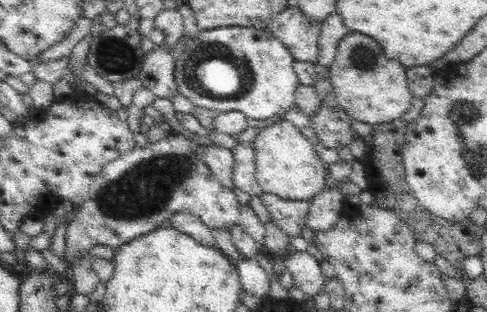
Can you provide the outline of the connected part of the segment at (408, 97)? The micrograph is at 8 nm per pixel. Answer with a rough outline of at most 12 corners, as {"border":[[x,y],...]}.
{"border":[[360,33],[328,68],[340,106],[376,125],[411,107],[405,69]]}

